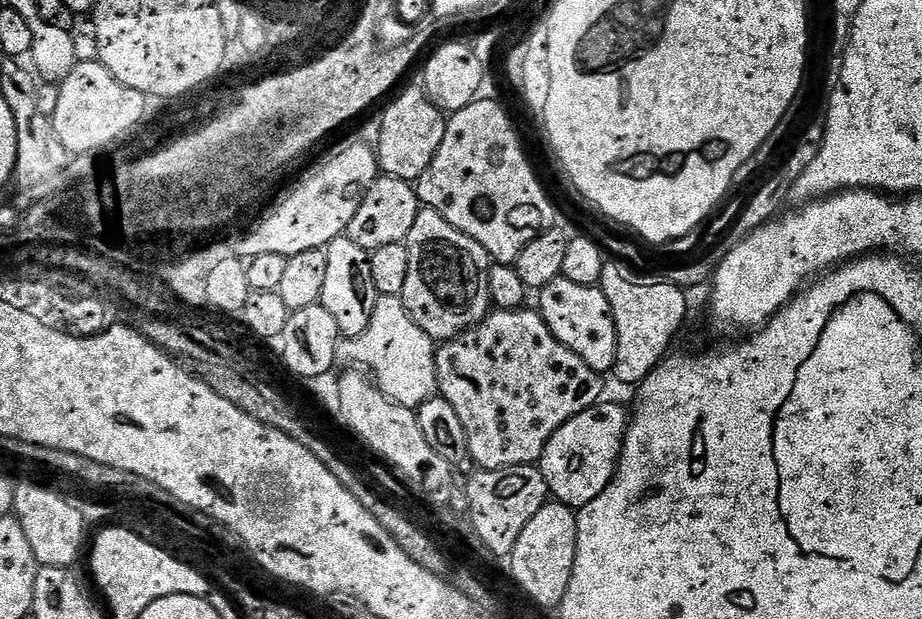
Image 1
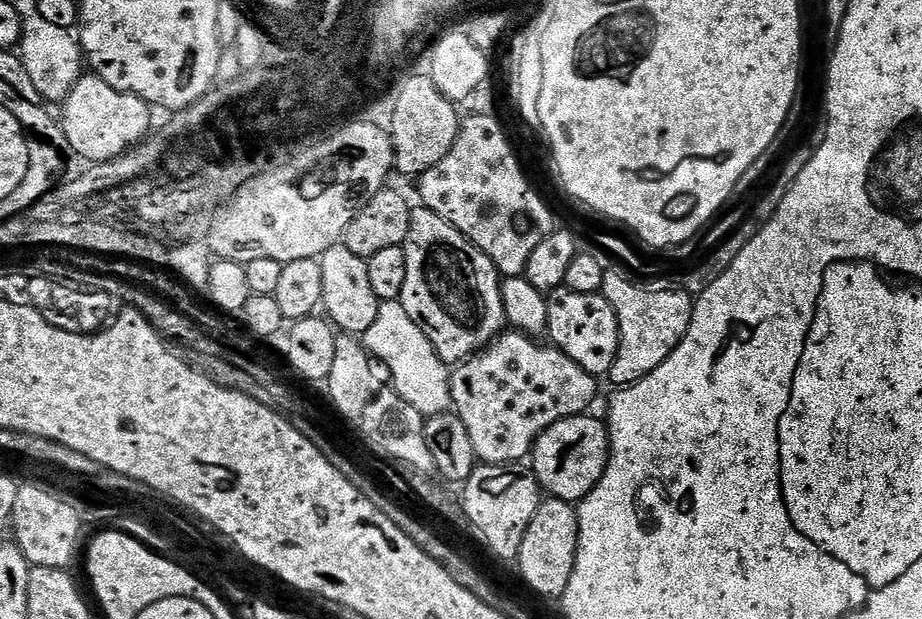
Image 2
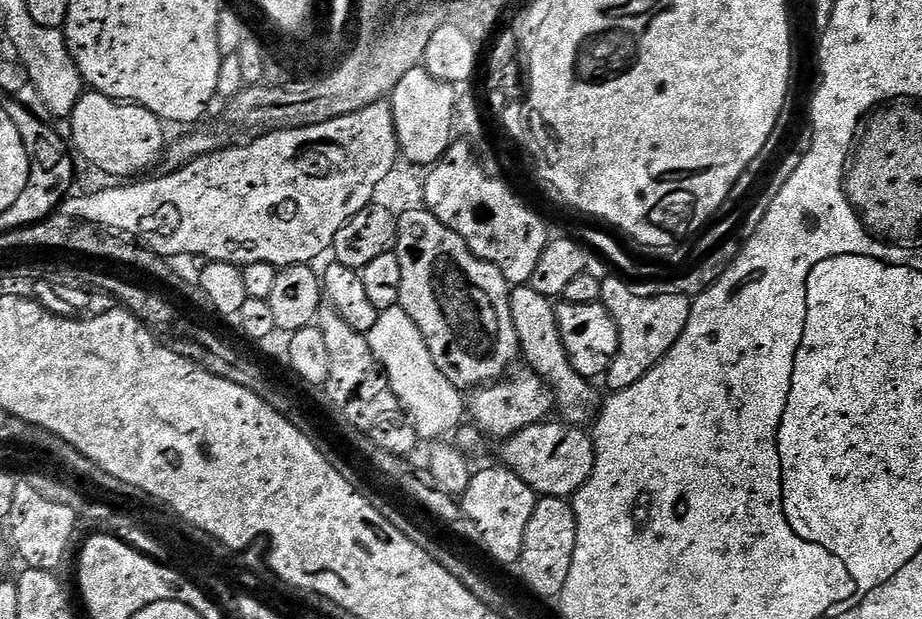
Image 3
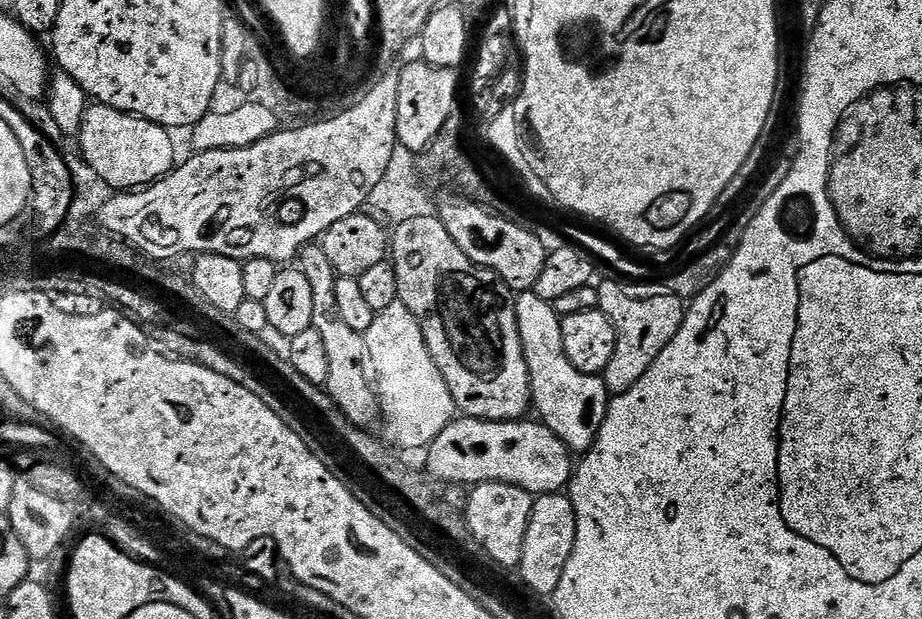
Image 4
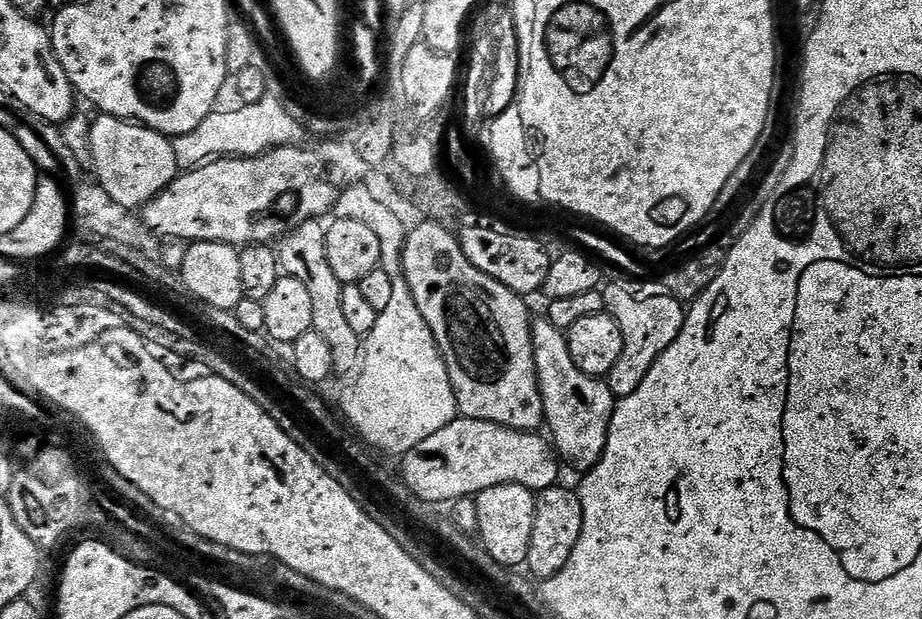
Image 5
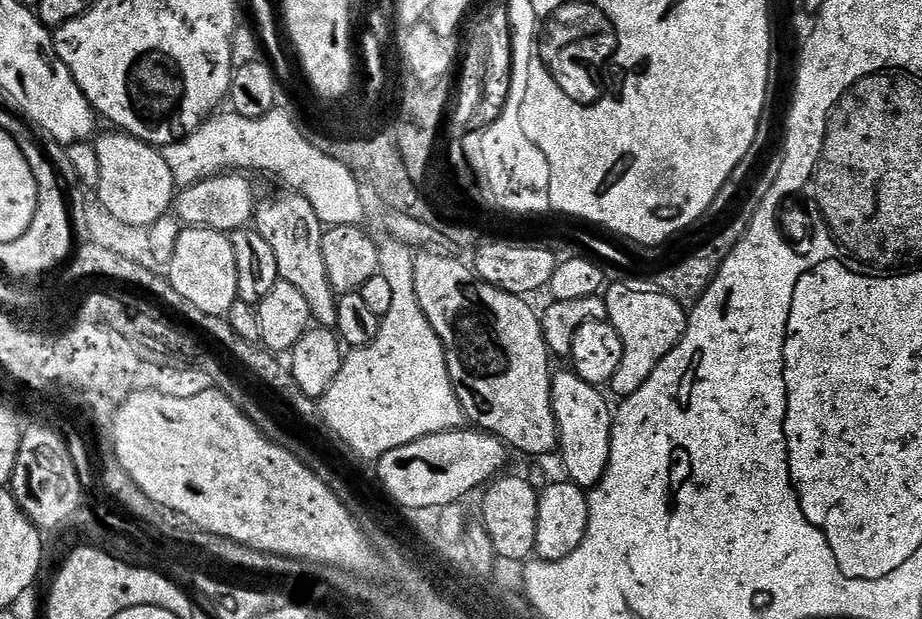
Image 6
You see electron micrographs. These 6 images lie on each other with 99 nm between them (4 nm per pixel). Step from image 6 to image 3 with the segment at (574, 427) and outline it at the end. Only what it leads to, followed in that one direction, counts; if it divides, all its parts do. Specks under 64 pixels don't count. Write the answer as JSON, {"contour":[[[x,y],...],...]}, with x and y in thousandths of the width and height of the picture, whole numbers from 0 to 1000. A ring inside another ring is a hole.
{"contour":[[[560,462],[552,470],[553,507],[557,514],[557,533],[562,540],[564,575],[567,586],[590,612],[594,628],[599,632],[602,658],[613,680],[626,688],[638,688],[645,680],[653,651],[642,628],[643,616],[639,609],[627,604],[623,591],[618,591],[618,578],[614,578],[614,565],[610,559],[610,546],[605,540],[603,519],[603,491],[584,468],[572,462]]]}

